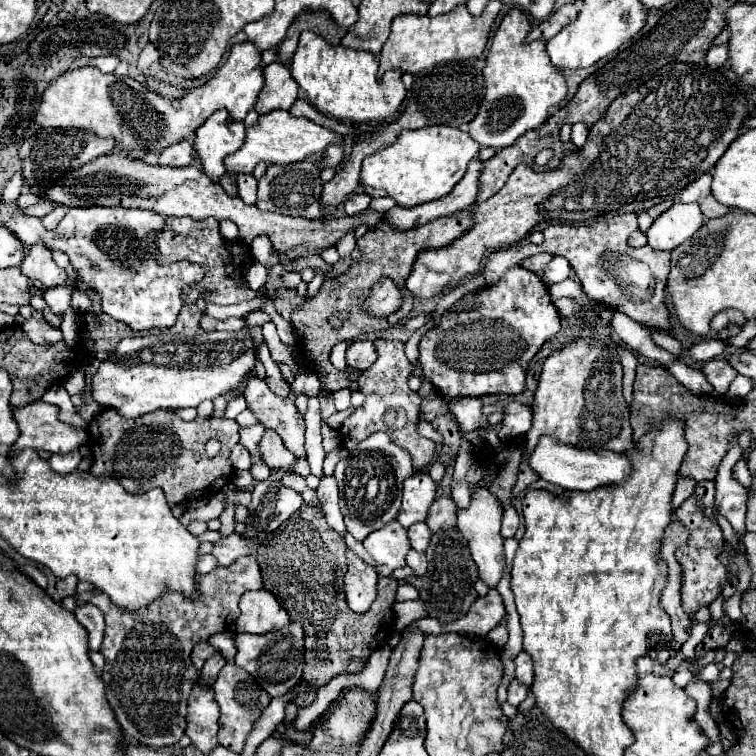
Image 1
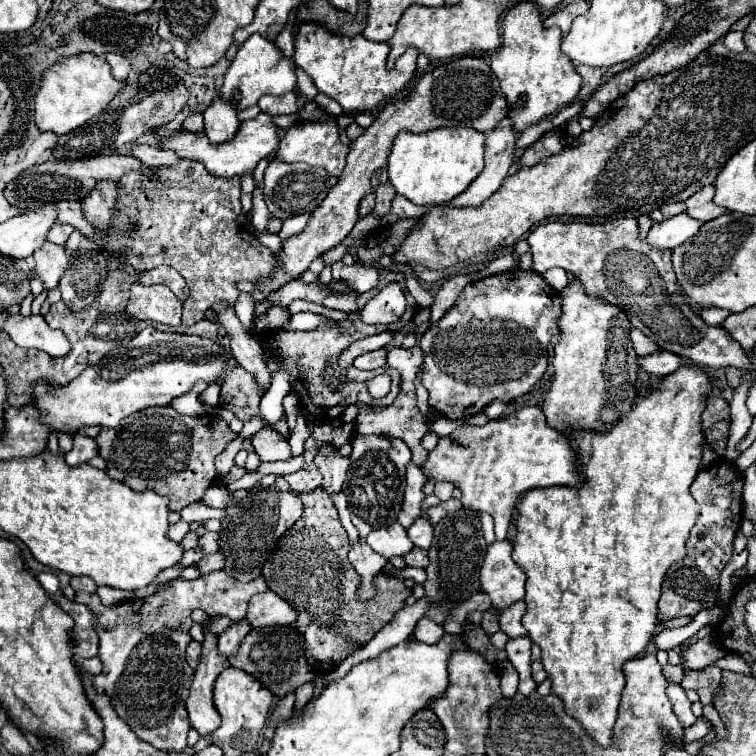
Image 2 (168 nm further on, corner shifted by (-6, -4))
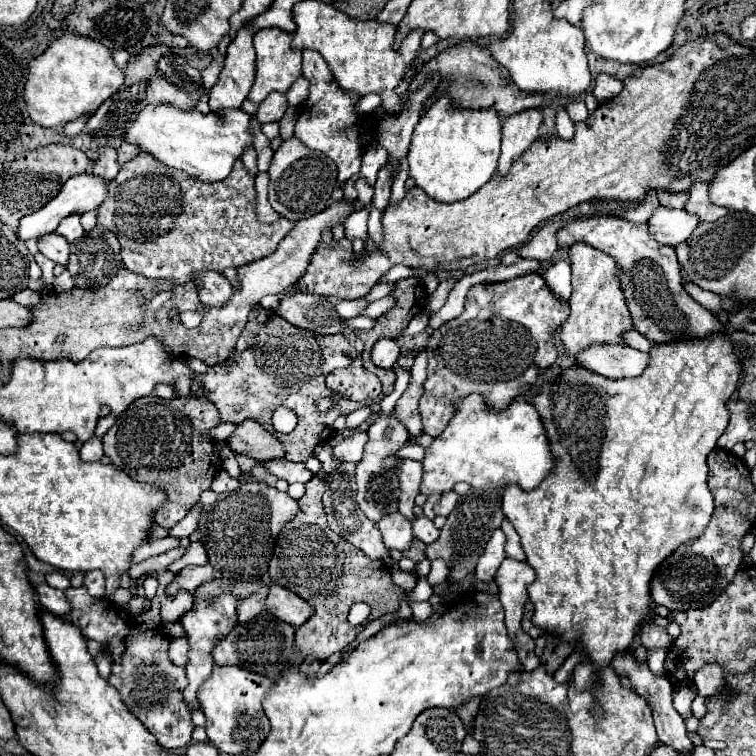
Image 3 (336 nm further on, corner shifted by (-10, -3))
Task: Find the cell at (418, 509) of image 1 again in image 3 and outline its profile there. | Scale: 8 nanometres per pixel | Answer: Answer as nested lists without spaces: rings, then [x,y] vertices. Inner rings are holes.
[[[400,459],[396,467],[398,467],[398,483],[400,483],[398,511],[412,521],[414,519],[414,513],[412,513],[414,499],[418,495],[418,487],[422,481],[422,465],[420,465],[420,461]]]

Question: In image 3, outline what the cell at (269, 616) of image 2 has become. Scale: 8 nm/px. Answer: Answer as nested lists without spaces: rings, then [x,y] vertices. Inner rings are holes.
[[[272,585],[270,593],[266,597],[266,609],[268,613],[272,613],[274,617],[300,627],[304,625],[304,621],[308,621],[314,613],[314,609],[296,593],[292,593],[290,589],[284,589],[280,585]]]

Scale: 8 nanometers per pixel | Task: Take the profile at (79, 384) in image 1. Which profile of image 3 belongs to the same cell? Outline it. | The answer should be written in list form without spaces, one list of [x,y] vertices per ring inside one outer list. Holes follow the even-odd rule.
[[[90,437],[84,445],[82,445],[82,449],[80,449],[80,457],[82,457],[82,461],[100,461],[100,457],[102,457],[104,453],[102,453],[102,441],[100,441],[100,437]]]

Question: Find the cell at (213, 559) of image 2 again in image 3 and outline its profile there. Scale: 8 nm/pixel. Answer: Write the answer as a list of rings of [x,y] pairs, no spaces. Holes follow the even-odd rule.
[[[189,565],[175,575],[174,580],[167,586],[165,593],[168,597],[174,597],[179,591],[194,593],[194,589],[202,581],[210,581],[210,579],[214,579],[214,569],[210,565],[204,565],[204,567]]]

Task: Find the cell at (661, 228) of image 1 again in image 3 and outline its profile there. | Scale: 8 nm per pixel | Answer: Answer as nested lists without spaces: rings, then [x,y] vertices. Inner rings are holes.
[[[658,207],[652,217],[648,219],[650,235],[662,245],[678,245],[684,243],[690,233],[696,229],[698,217],[688,213],[686,209],[672,209],[672,207]]]

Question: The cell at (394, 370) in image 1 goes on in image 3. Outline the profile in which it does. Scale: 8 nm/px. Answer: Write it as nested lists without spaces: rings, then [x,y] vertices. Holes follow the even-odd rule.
[[[426,353],[418,355],[418,361],[414,361],[414,369],[410,371],[410,385],[404,391],[404,395],[396,403],[396,417],[406,425],[408,433],[412,437],[422,433],[422,421],[420,421],[420,411],[418,411],[418,399],[422,397],[422,385],[426,381],[426,365],[428,357]]]

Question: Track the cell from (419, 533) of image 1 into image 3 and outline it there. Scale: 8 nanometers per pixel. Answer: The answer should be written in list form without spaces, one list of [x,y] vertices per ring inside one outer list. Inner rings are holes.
[[[416,517],[414,521],[412,521],[412,529],[414,529],[414,537],[416,539],[420,539],[420,541],[424,541],[426,545],[428,543],[432,543],[432,541],[436,541],[438,539],[438,529],[434,527],[434,523],[428,519],[428,517]]]

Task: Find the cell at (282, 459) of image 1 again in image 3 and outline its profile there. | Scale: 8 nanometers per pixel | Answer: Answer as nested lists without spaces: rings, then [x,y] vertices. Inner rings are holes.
[[[252,419],[238,423],[234,433],[226,439],[226,443],[234,453],[252,457],[256,461],[270,461],[284,457],[282,443],[278,443],[260,423]]]

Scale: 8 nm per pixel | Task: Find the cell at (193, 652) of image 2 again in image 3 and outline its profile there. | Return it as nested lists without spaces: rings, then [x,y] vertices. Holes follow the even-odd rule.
[[[184,637],[172,639],[172,641],[170,641],[170,647],[168,647],[168,657],[170,657],[170,661],[172,661],[174,665],[184,667],[184,665],[186,665],[186,649],[188,649],[188,645],[186,645],[186,639],[184,639]]]

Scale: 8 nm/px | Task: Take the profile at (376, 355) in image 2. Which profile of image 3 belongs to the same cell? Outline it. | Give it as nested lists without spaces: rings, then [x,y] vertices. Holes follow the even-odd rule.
[[[380,339],[372,349],[372,361],[376,367],[390,369],[394,365],[394,361],[398,359],[398,353],[402,353],[402,351],[400,351],[396,339]]]

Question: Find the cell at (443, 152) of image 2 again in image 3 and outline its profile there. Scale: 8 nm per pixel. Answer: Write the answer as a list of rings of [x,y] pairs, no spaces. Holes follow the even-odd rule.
[[[440,97],[420,119],[408,149],[410,177],[432,199],[454,203],[476,193],[492,179],[500,157],[502,117],[494,107],[476,111],[450,105],[450,97]]]

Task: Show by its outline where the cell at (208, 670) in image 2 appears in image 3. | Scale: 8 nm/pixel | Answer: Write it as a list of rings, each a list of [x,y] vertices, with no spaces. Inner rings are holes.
[[[216,575],[212,581],[202,583],[196,591],[194,591],[194,605],[190,611],[186,611],[180,617],[180,623],[184,627],[184,635],[190,643],[188,649],[188,663],[186,663],[186,677],[188,677],[188,685],[184,689],[184,701],[192,707],[198,707],[196,701],[196,691],[202,685],[204,677],[208,677],[214,669],[214,661],[210,657],[210,649],[214,649],[214,645],[218,641],[222,641],[222,637],[226,637],[226,633],[230,633],[230,629],[234,629],[234,625],[238,623],[238,615],[236,615],[236,597],[230,591],[230,581],[224,579],[222,575]]]

